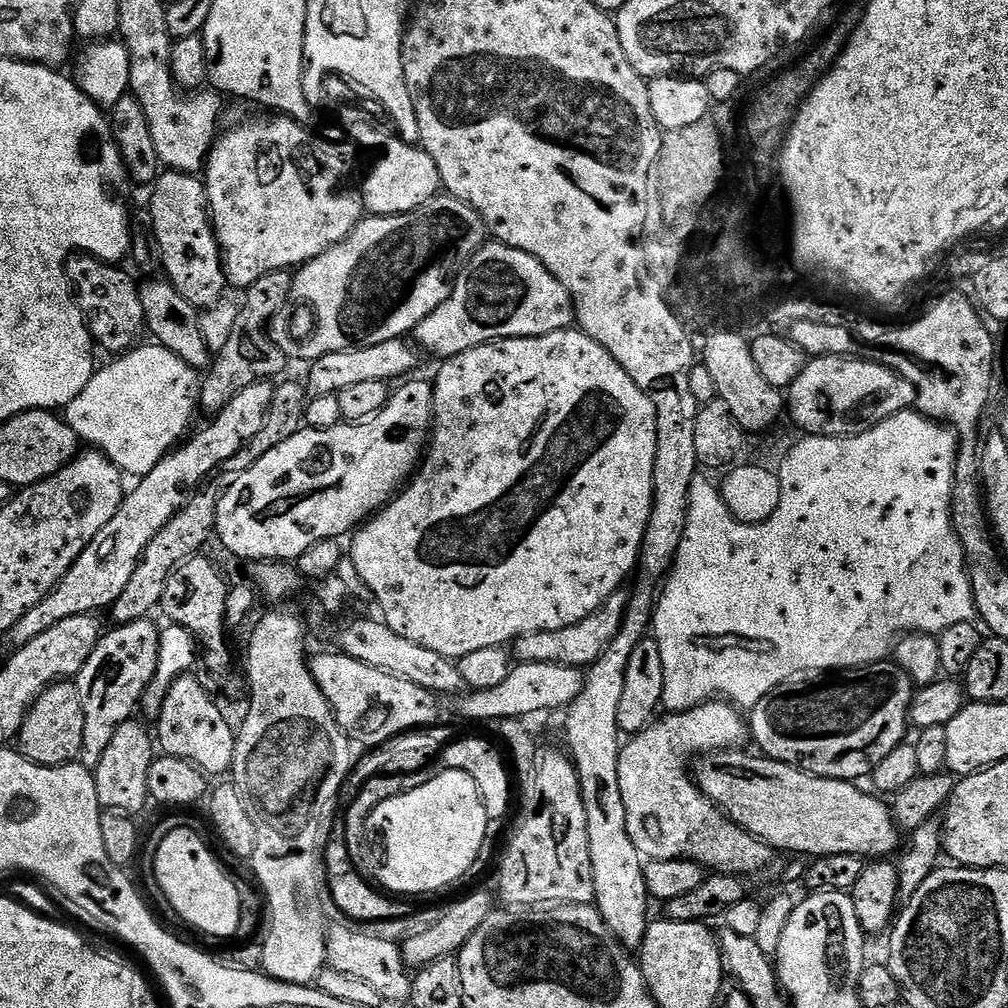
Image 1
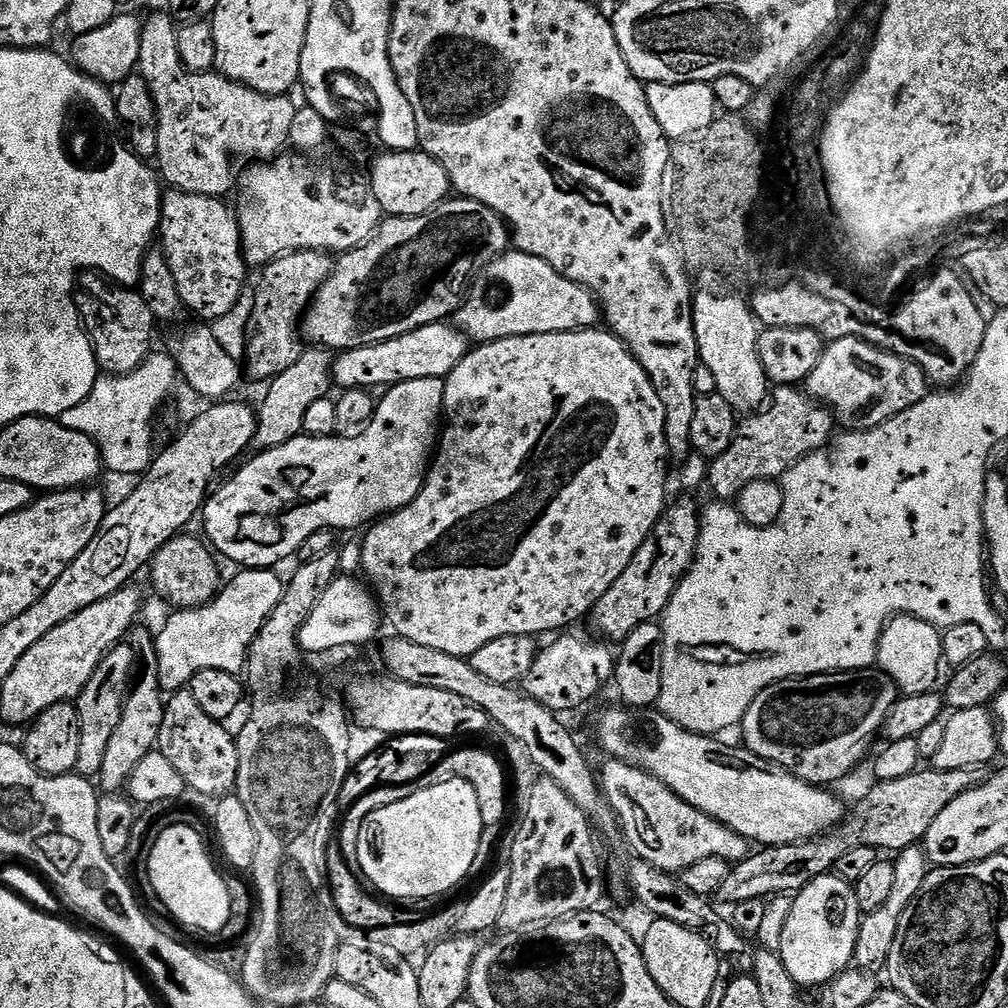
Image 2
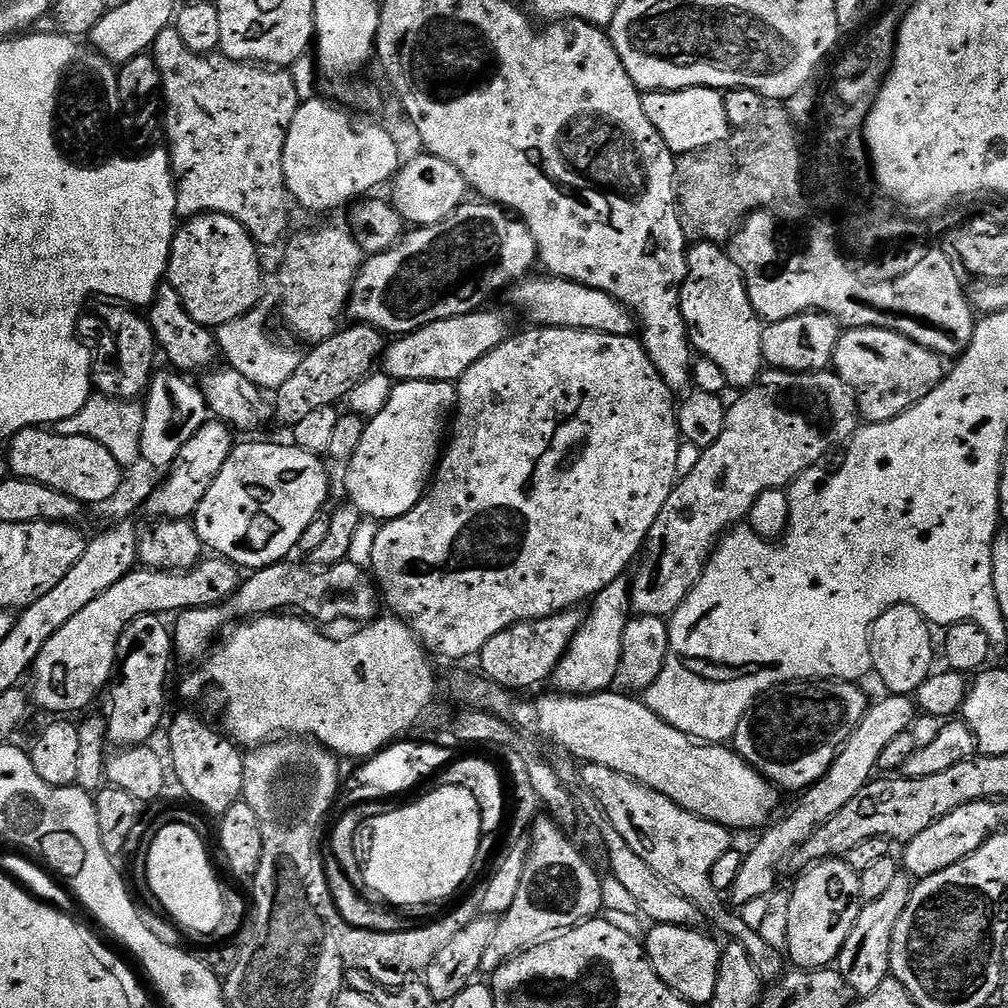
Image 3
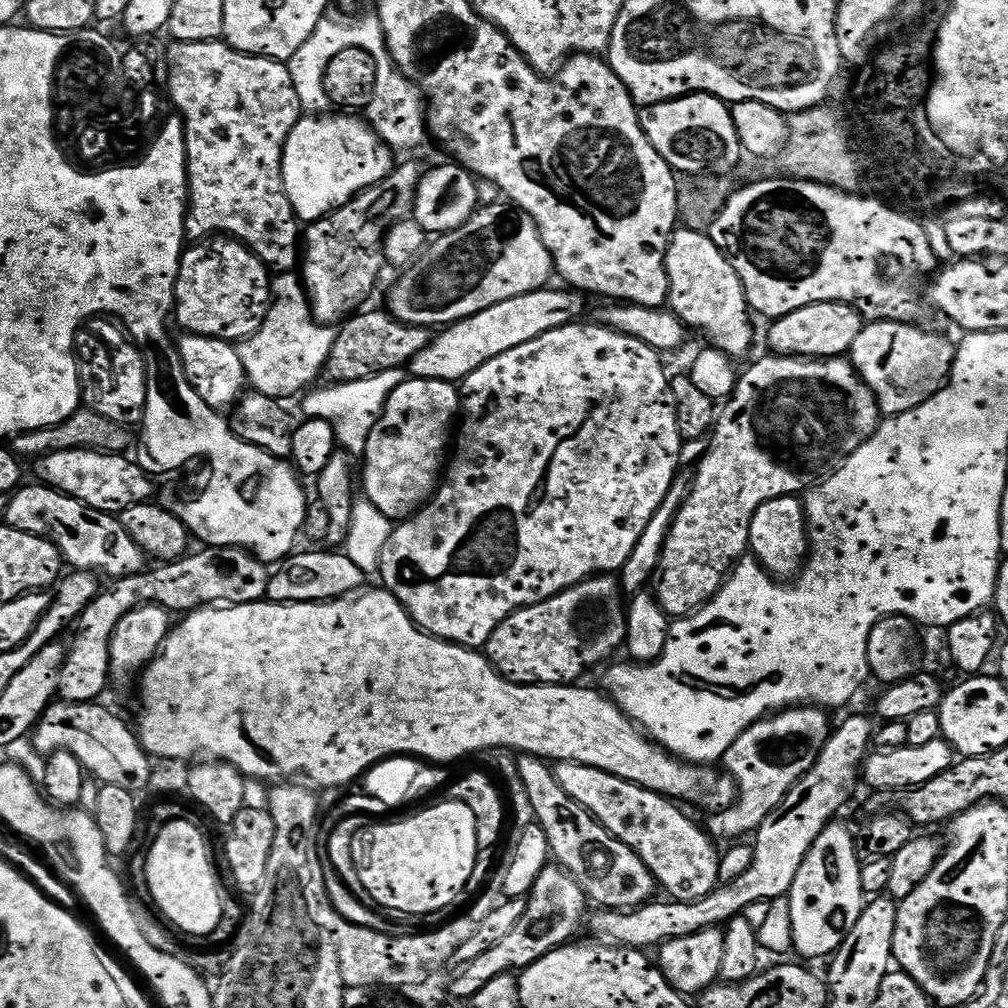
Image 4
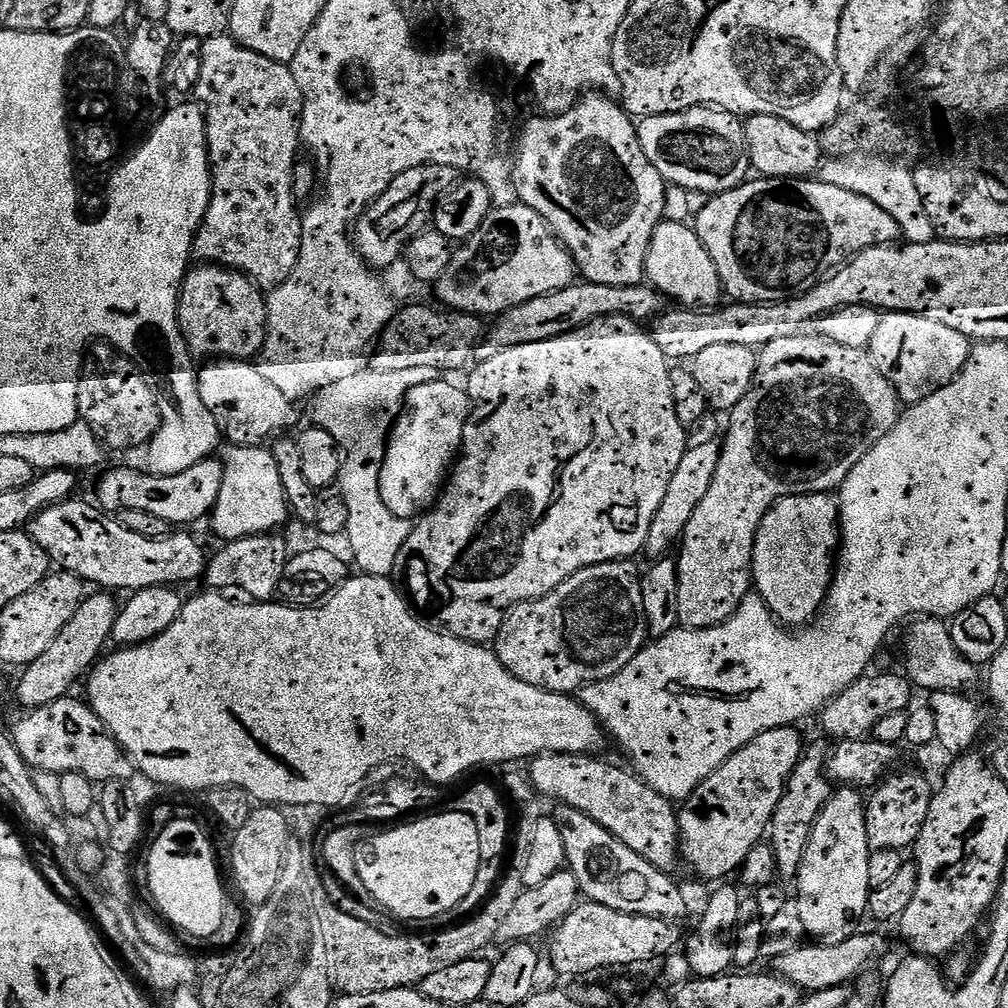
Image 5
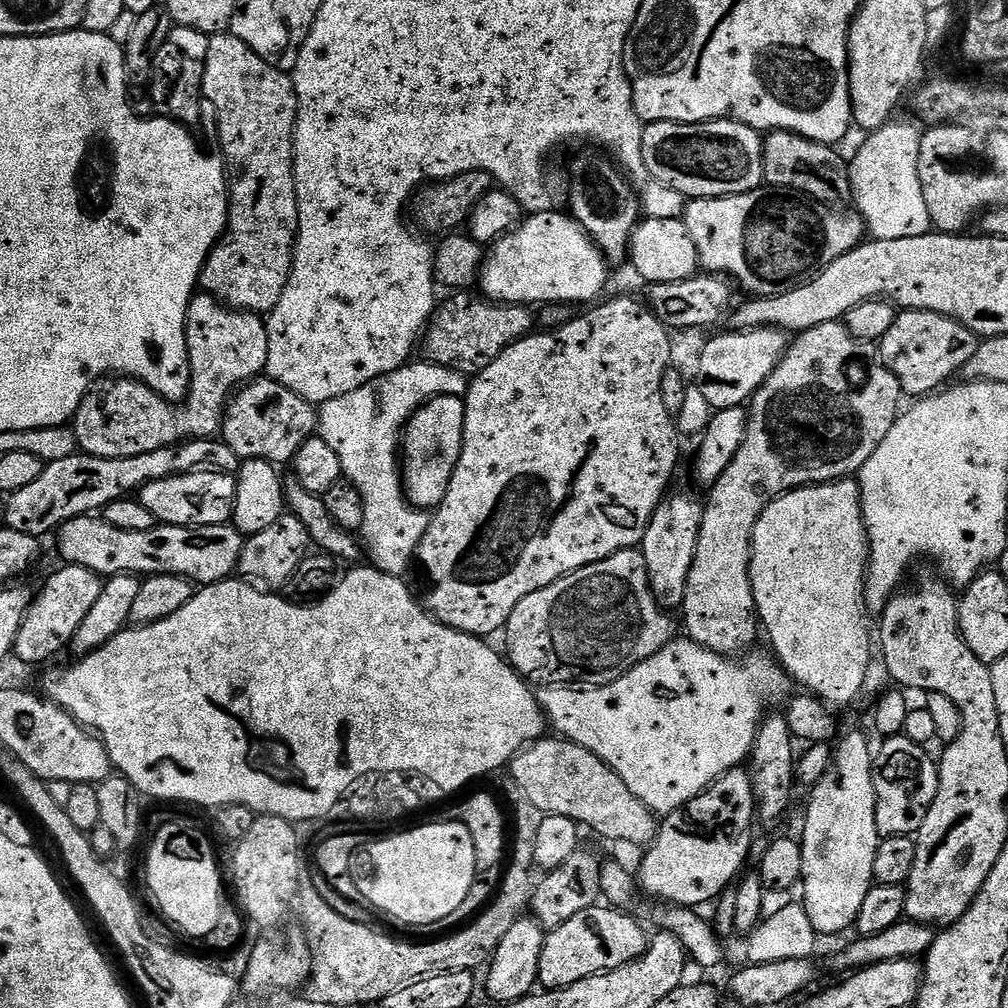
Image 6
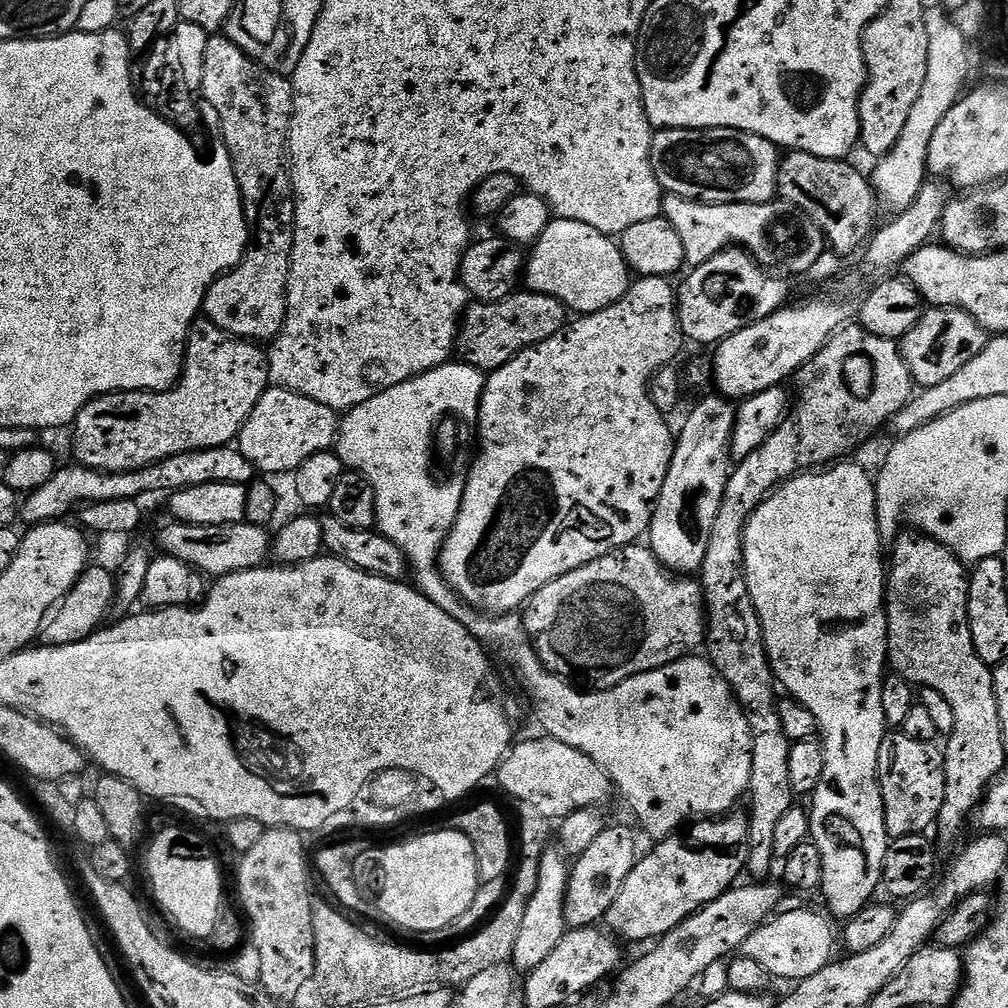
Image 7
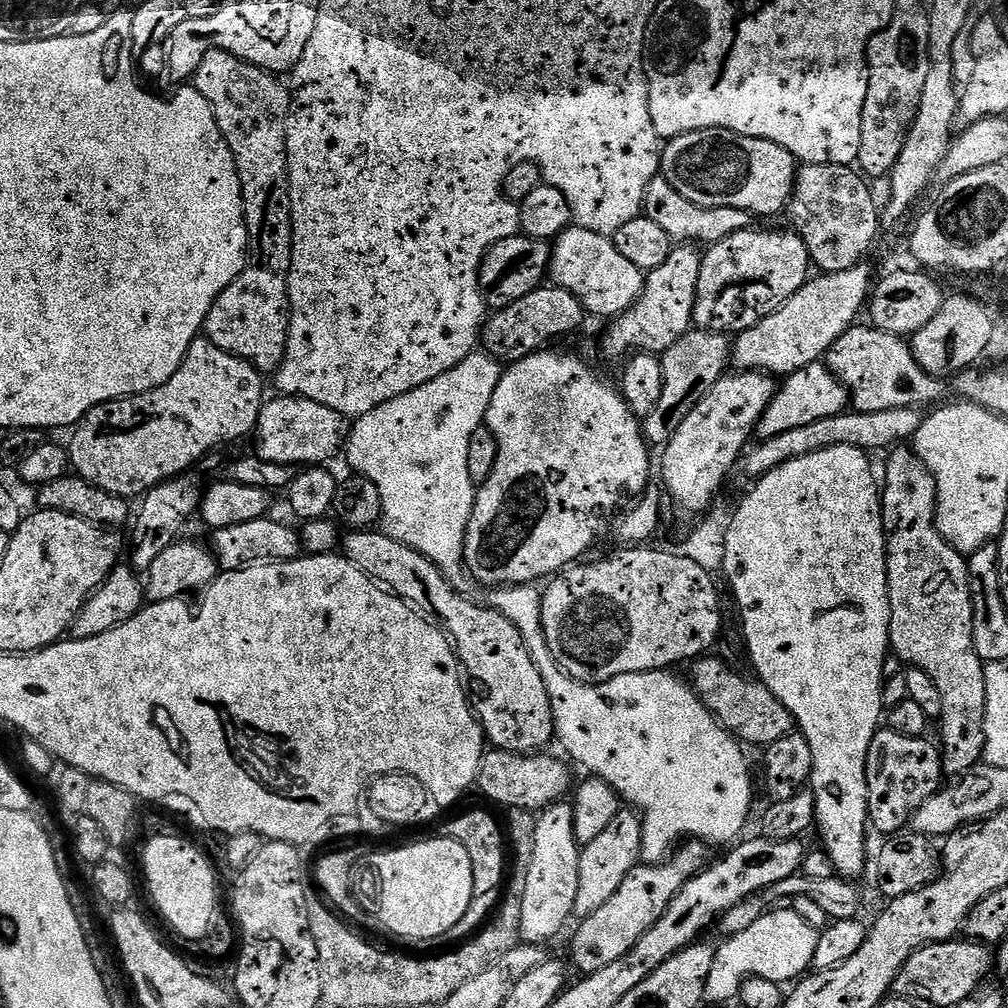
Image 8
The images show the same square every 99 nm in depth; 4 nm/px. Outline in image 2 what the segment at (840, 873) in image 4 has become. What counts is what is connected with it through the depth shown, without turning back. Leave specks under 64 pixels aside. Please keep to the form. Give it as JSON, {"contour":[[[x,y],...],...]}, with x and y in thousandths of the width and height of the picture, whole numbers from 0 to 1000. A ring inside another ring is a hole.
{"contour":[[[813,869],[795,885],[789,886],[784,911],[780,911],[780,923],[776,923],[773,942],[780,962],[784,962],[784,970],[788,970],[795,981],[810,982],[841,963],[846,955],[854,912],[848,880],[840,877],[834,869]]]}

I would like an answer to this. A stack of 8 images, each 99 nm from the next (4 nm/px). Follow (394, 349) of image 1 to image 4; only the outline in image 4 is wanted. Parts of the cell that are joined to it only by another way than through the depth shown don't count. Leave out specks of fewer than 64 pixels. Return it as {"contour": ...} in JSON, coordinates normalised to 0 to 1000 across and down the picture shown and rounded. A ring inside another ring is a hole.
{"contour":[[[545,284],[532,290],[514,292],[514,296],[494,300],[494,304],[486,304],[486,308],[478,308],[466,315],[443,322],[434,337],[432,334],[423,347],[409,356],[408,372],[415,377],[458,379],[470,371],[474,363],[486,359],[486,355],[494,355],[494,351],[502,351],[502,347],[510,347],[510,343],[518,343],[546,327],[574,318],[578,314],[575,313],[579,310],[580,291],[574,288],[551,290],[550,286]]]}

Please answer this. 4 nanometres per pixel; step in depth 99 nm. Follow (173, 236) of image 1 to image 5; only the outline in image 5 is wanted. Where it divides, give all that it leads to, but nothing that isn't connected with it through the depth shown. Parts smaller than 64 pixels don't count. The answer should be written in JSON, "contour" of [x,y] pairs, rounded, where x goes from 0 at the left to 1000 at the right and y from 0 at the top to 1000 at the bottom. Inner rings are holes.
{"contour":[[[195,263],[191,265],[188,271],[184,274],[179,287],[179,306],[176,310],[178,315],[178,327],[182,331],[182,335],[186,340],[187,347],[191,354],[199,357],[207,355],[225,355],[228,357],[244,357],[249,358],[251,355],[257,354],[258,350],[262,348],[262,336],[266,330],[266,304],[264,301],[264,294],[259,287],[254,285],[254,281],[251,278],[242,273],[240,270],[233,269],[228,266],[220,266],[217,263]]]}

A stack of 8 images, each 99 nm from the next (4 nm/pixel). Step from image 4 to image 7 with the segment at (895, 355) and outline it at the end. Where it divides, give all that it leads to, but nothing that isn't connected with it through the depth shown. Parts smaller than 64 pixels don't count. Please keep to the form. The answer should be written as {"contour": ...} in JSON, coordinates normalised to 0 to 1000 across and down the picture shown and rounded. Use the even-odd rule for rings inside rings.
{"contour":[[[925,304],[914,312],[912,319],[895,334],[892,343],[906,378],[913,385],[922,385],[931,383],[931,379],[938,379],[942,371],[954,367],[954,363],[958,363],[966,351],[980,342],[981,336],[976,324],[954,307]]]}

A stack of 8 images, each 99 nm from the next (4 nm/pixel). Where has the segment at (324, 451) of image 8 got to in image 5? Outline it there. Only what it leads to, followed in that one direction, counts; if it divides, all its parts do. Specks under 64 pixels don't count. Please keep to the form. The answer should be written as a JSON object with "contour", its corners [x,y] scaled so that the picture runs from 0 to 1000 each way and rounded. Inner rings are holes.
{"contour":[[[214,355],[201,363],[203,365],[199,364],[194,374],[196,391],[200,391],[204,407],[212,411],[212,419],[216,419],[221,436],[227,441],[240,444],[262,442],[285,430],[282,429],[285,425],[293,423],[295,402],[284,395],[284,391],[279,391],[253,360]]]}

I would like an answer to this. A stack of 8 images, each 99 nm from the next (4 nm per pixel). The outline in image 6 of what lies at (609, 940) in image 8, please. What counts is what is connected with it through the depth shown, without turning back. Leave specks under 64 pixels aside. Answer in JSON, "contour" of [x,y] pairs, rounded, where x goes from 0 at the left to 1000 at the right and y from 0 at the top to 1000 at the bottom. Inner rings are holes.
{"contour":[[[737,761],[726,762],[712,771],[699,786],[689,790],[680,802],[669,804],[654,814],[651,831],[642,838],[640,845],[643,846],[635,857],[634,880],[638,884],[640,881],[649,892],[659,893],[655,895],[663,899],[689,902],[694,899],[690,897],[702,897],[706,892],[707,896],[725,878],[722,876],[739,864],[738,856],[746,841],[746,816],[749,818],[751,813],[745,769]]]}

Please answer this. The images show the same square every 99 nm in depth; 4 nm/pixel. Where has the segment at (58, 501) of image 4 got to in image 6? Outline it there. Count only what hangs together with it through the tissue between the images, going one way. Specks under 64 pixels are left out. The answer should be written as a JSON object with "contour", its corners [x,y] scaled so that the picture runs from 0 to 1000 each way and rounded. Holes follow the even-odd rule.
{"contour":[[[95,510],[78,512],[65,518],[55,529],[54,535],[56,535],[57,542],[60,543],[61,557],[63,560],[76,560],[85,565],[93,565],[101,573],[125,570],[146,573],[157,569],[173,569],[189,575],[194,581],[216,579],[219,575],[227,574],[238,563],[238,551],[243,538],[238,525],[229,519],[216,522],[196,522],[195,524],[156,519],[154,524],[144,528],[130,528],[109,522]]]}

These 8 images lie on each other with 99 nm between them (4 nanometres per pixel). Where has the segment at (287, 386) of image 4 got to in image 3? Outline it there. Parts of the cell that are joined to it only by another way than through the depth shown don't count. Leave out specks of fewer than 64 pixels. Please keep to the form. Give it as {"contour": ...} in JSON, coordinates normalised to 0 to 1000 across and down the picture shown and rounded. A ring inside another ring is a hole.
{"contour":[[[259,300],[242,313],[237,313],[232,319],[224,319],[219,325],[213,326],[212,332],[217,350],[224,356],[225,364],[236,367],[248,375],[256,384],[263,387],[276,387],[288,375],[292,375],[292,369],[296,367],[300,356],[300,349],[289,345],[286,341],[277,341],[270,334],[266,326],[265,301]]]}

